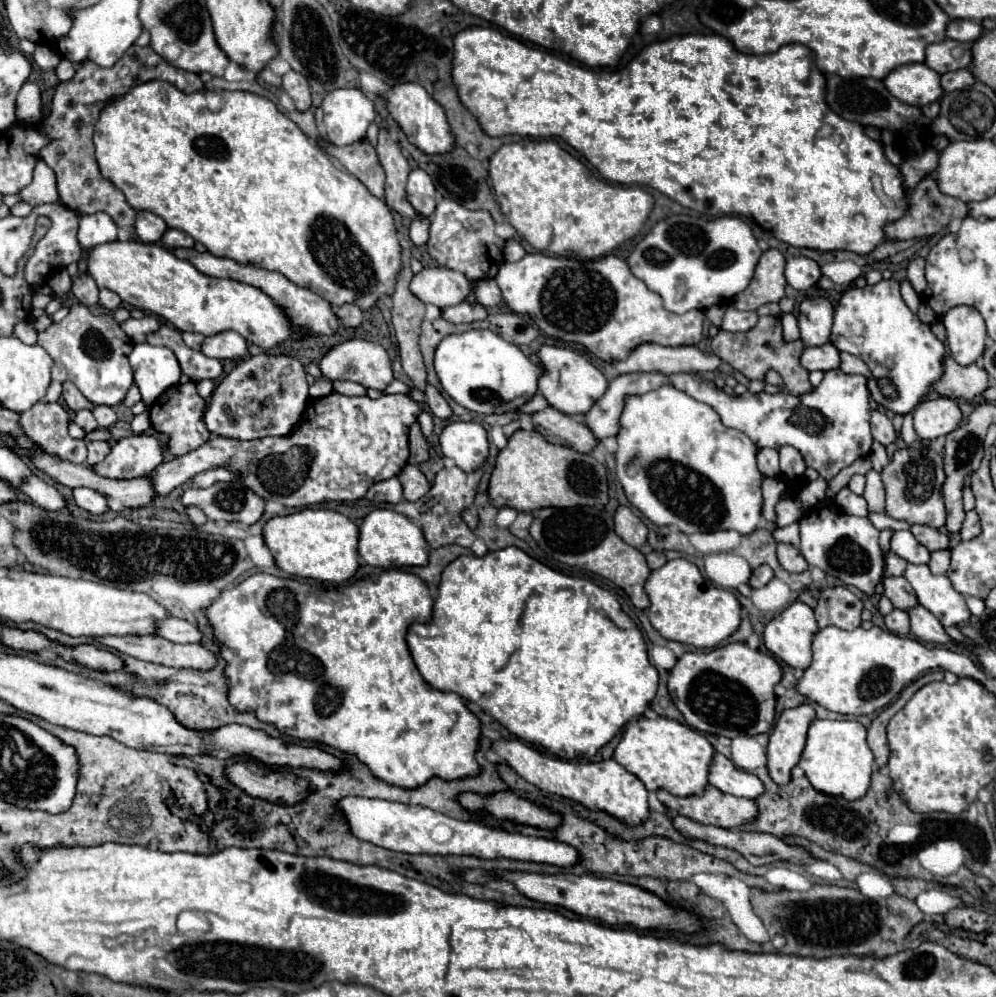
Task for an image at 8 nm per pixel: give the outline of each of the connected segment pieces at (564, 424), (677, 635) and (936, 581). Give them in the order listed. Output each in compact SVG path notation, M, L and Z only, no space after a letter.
M552 406L532 414L532 422L538 430L544 430L543 436L548 442L568 445L576 452L590 452L598 442L580 418L562 414Z
M676 558L650 572L644 592L650 598L650 606L644 610L652 626L666 640L692 644L696 648L714 648L726 640L740 624L740 602L724 588L716 588L702 578L700 570L684 560Z
M908 564L904 578L914 588L918 604L930 610L942 626L958 626L970 618L964 596L952 588L946 576L932 576L924 564Z

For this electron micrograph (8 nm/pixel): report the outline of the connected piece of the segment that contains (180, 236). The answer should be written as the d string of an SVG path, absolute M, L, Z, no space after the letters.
M168 228L160 240L166 248L178 248L178 246L184 246L184 248L192 248L194 246L194 238L188 236L186 232L182 230L174 230L174 228Z

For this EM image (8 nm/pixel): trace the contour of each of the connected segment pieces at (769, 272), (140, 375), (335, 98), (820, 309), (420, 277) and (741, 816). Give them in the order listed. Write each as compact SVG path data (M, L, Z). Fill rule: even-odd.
M766 250L754 272L754 280L748 284L746 290L742 290L738 296L734 296L732 306L738 310L756 310L762 304L778 302L784 296L784 256L778 250Z
M148 342L134 344L134 350L130 352L130 366L134 370L134 382L146 404L152 404L166 388L176 386L182 374L170 348L152 346Z
M340 88L330 92L324 102L324 124L328 142L348 146L366 138L366 128L374 122L374 104L356 88Z
M806 298L800 304L798 326L804 346L822 346L830 340L834 308L826 298Z
M422 268L410 282L410 292L424 304L438 308L460 304L468 296L468 280L450 268Z
M706 786L706 790L698 796L672 796L666 790L658 790L656 796L670 812L720 828L736 828L754 820L758 812L754 800L724 794L714 786Z

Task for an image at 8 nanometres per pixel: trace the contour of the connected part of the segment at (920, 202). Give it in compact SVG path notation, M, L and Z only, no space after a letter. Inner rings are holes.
M922 178L920 184L916 186L914 194L908 198L908 212L896 220L884 226L886 240L908 240L908 238L918 238L918 236L932 236L938 230L942 230L950 222L950 204L952 204L952 218L964 218L968 214L966 204L958 198L952 198L942 194L936 186L936 180L932 178Z

